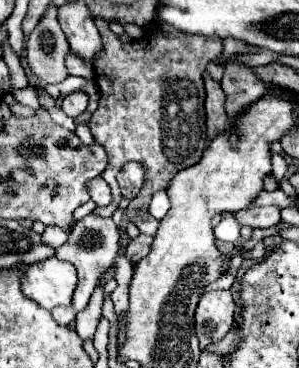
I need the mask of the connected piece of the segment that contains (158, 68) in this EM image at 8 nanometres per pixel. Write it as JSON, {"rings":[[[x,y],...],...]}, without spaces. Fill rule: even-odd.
{"rings":[[[97,16],[95,26],[101,32],[103,48],[93,64],[101,98],[91,120],[91,134],[109,156],[103,178],[113,182],[117,168],[127,160],[143,164],[145,186],[139,196],[129,202],[125,214],[137,224],[141,234],[155,236],[159,222],[147,212],[151,196],[157,190],[167,190],[177,172],[197,164],[207,146],[205,88],[201,74],[211,58],[219,58],[223,44],[217,36],[187,36],[163,24],[159,16],[145,28],[143,38],[127,44],[113,38],[107,20]]]}

